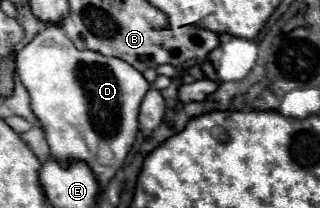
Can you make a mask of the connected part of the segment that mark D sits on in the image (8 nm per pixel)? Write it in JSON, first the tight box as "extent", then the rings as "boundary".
{"extent":[16,23,150,187],"boundary":[[[48,23],[46,29],[40,31],[34,41],[30,41],[26,47],[18,51],[16,71],[22,85],[28,89],[32,109],[46,131],[50,155],[62,163],[68,163],[70,161],[68,157],[86,161],[98,175],[100,187],[106,187],[108,181],[114,177],[114,173],[122,167],[138,133],[140,103],[150,89],[142,73],[122,59],[104,57],[102,53],[96,51],[76,49],[76,45],[72,45],[72,41],[64,35],[58,23]]]}

